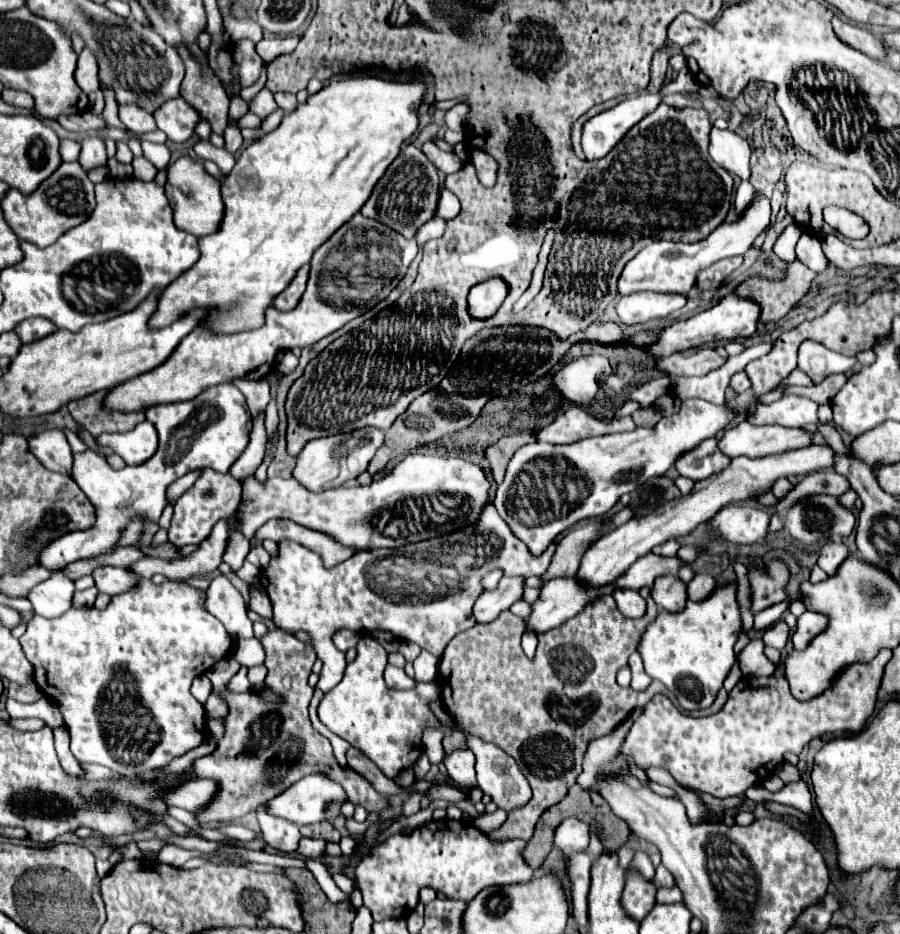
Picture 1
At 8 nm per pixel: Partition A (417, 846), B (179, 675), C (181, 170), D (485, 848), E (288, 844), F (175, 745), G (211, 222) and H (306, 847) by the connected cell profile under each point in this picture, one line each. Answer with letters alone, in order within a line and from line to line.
A D
B F
C G
E
H

